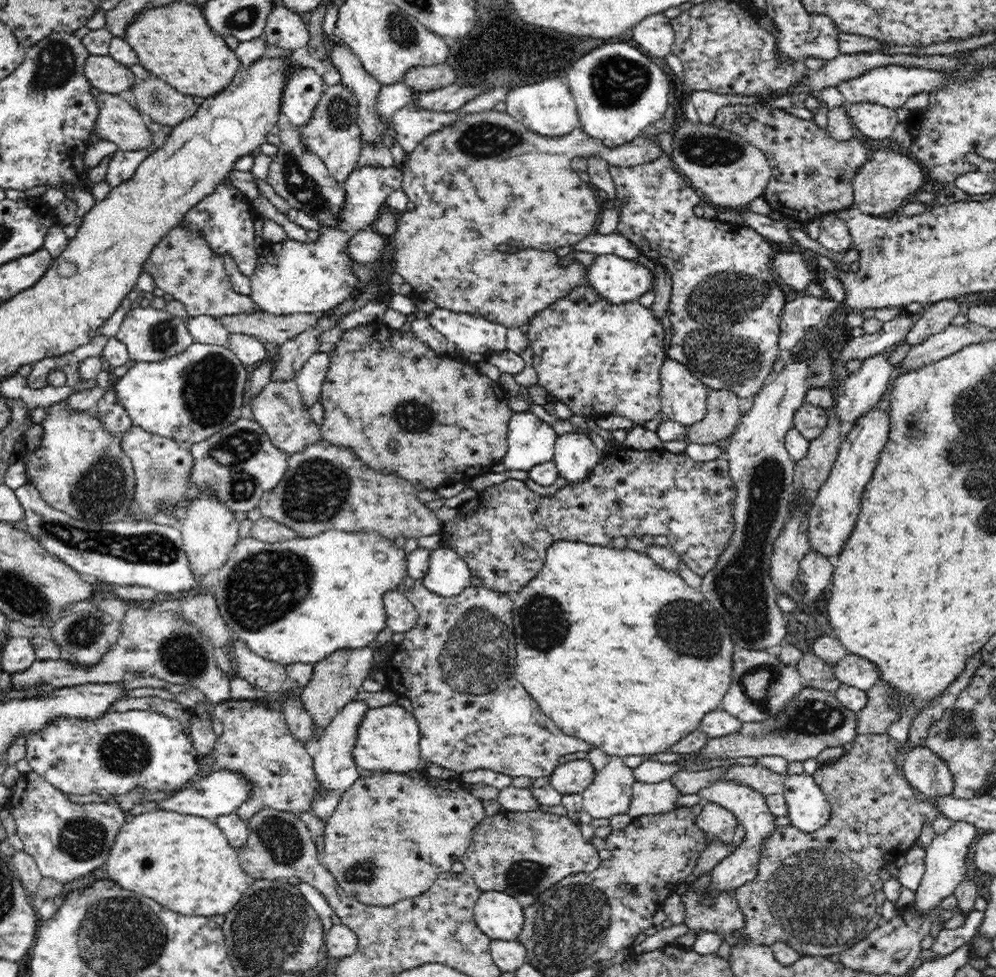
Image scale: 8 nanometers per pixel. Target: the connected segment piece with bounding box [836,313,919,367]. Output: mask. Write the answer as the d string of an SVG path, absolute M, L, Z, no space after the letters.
M908 313L886 321L876 334L865 334L845 342L836 358L836 366L844 367L850 360L864 361L872 356L891 351L903 342L919 314Z

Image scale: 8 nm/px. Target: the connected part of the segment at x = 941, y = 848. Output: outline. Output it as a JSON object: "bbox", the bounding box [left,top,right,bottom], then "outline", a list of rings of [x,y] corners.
{"bbox":[912,821,978,915],"outline":[[[956,821],[947,832],[932,840],[926,849],[924,876],[922,876],[922,881],[915,893],[915,901],[912,904],[912,909],[918,915],[928,915],[932,909],[939,906],[941,900],[952,895],[958,884],[965,880],[968,850],[970,850],[970,844],[972,845],[974,842],[978,831],[974,824]]]}

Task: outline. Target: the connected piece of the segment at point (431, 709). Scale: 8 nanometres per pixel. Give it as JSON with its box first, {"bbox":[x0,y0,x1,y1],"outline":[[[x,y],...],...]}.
{"bbox":[384,583,594,778],"outline":[[[417,583],[404,592],[404,596],[415,606],[419,614],[418,622],[408,632],[404,633],[404,639],[399,642],[391,653],[387,664],[384,666],[386,688],[400,697],[408,698],[413,706],[413,715],[417,718],[421,739],[420,762],[422,766],[428,762],[438,766],[455,770],[457,777],[463,772],[485,768],[494,772],[501,772],[506,776],[526,776],[526,778],[544,778],[550,776],[559,765],[558,760],[570,752],[588,752],[594,748],[589,742],[582,741],[575,736],[568,735],[556,726],[550,717],[541,712],[540,705],[529,695],[518,682],[515,673],[515,626],[513,624],[513,601],[507,593],[492,590],[486,586],[470,586],[460,594],[445,597],[428,590],[424,585]]]}

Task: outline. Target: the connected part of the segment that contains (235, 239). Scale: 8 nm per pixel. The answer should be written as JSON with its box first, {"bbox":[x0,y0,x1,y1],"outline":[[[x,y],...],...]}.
{"bbox":[180,180,259,278],"outline":[[[225,180],[216,186],[212,194],[200,199],[196,206],[190,208],[184,214],[184,220],[180,222],[180,225],[184,225],[184,229],[188,229],[188,232],[200,233],[208,244],[208,248],[212,249],[216,256],[222,258],[225,254],[232,256],[238,270],[250,278],[252,272],[256,270],[259,255],[259,249],[254,246],[255,218],[251,199],[248,199],[246,194],[242,194],[238,187]]]}

